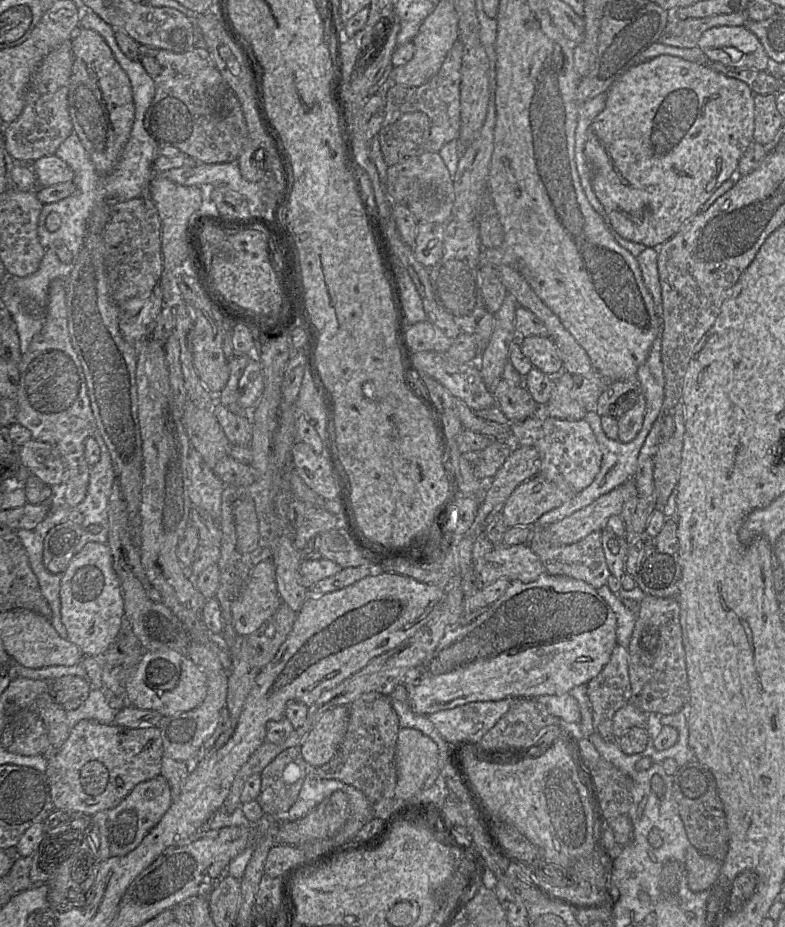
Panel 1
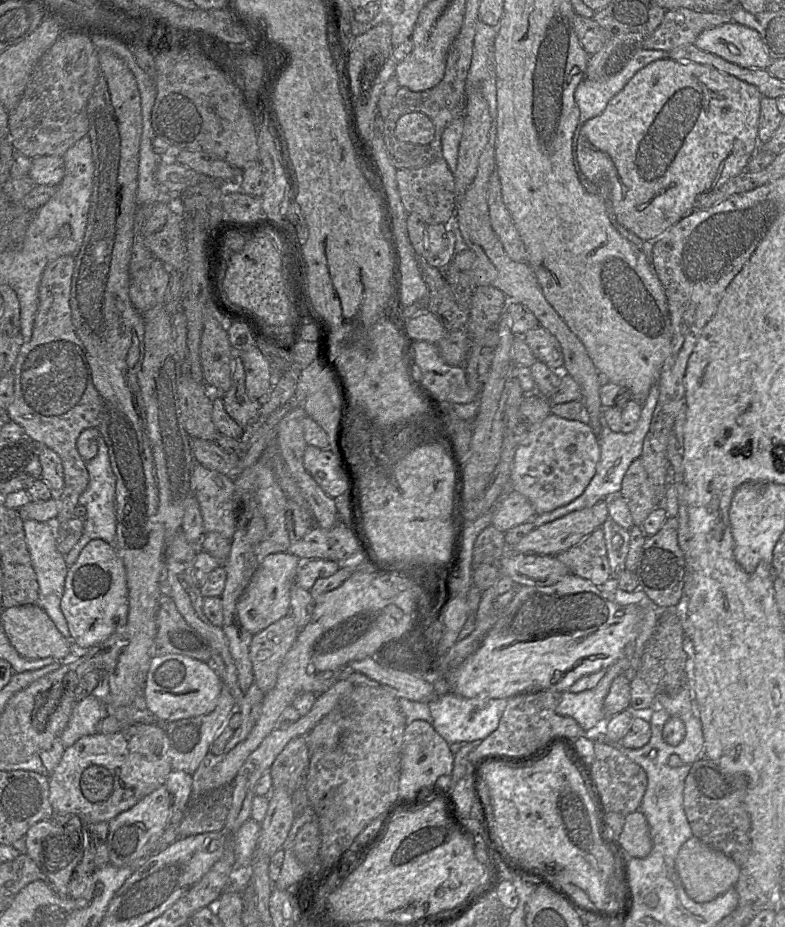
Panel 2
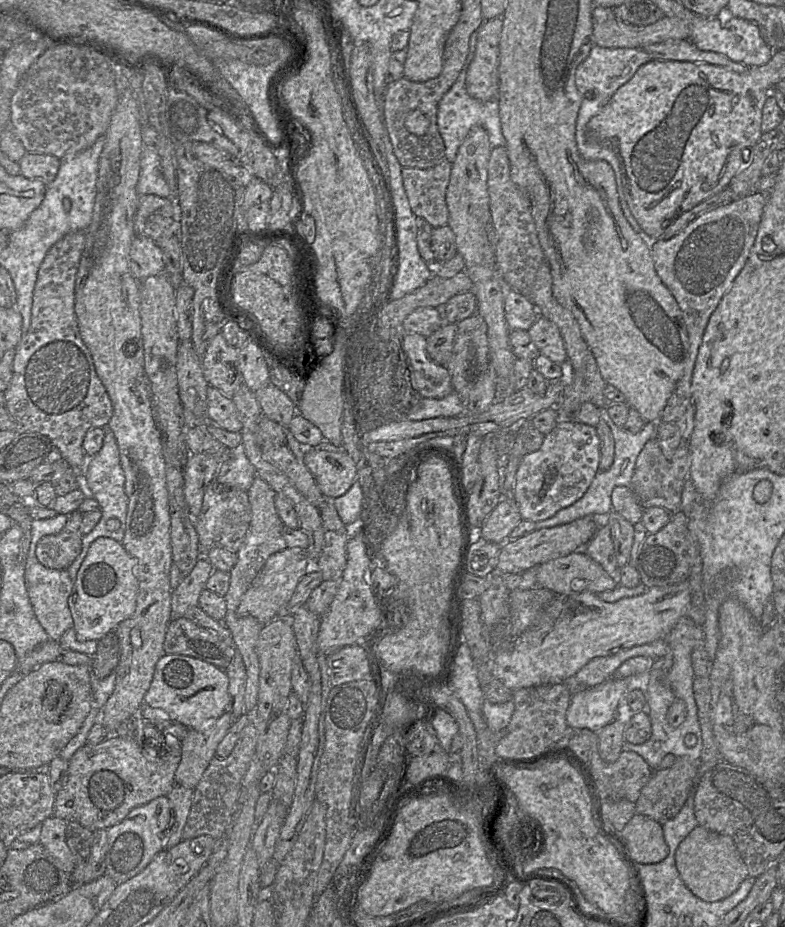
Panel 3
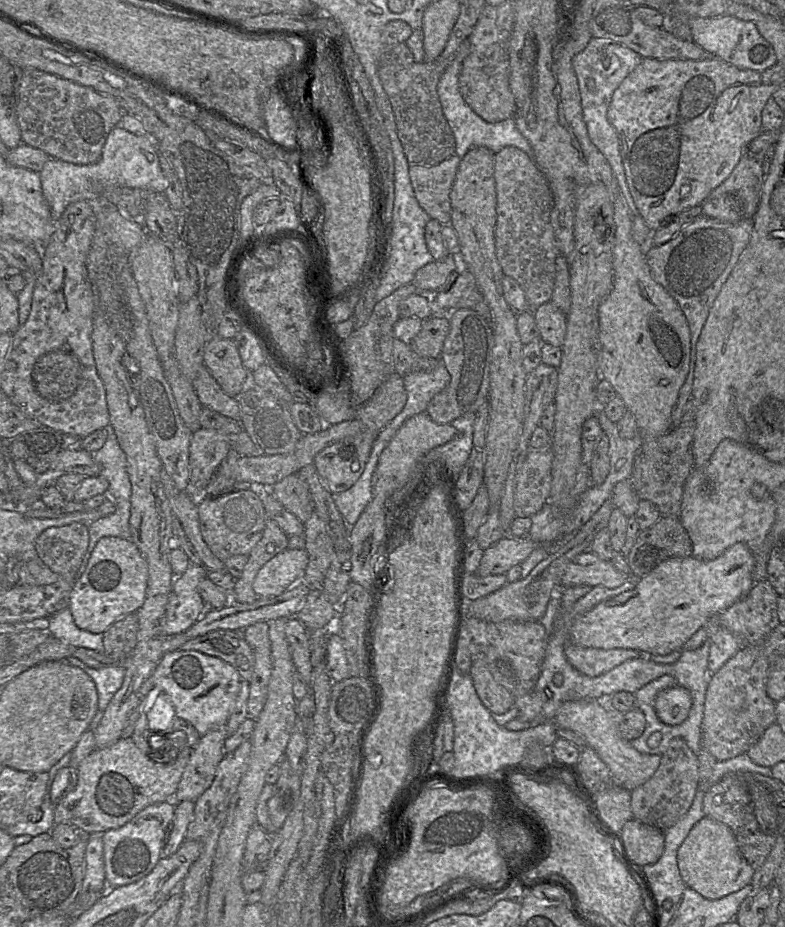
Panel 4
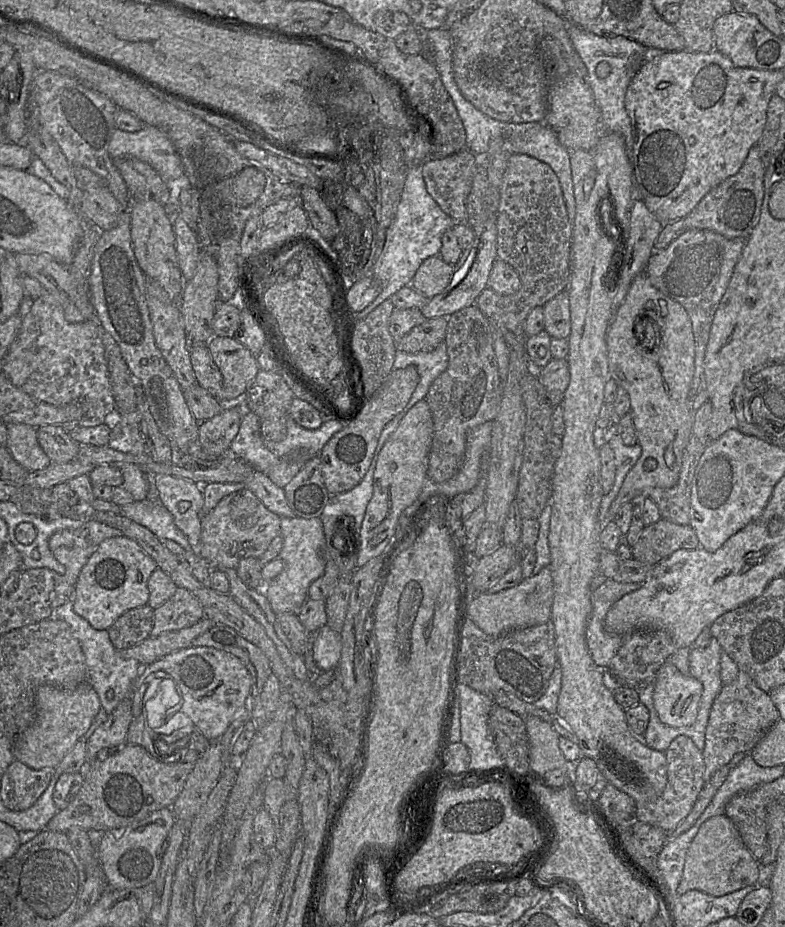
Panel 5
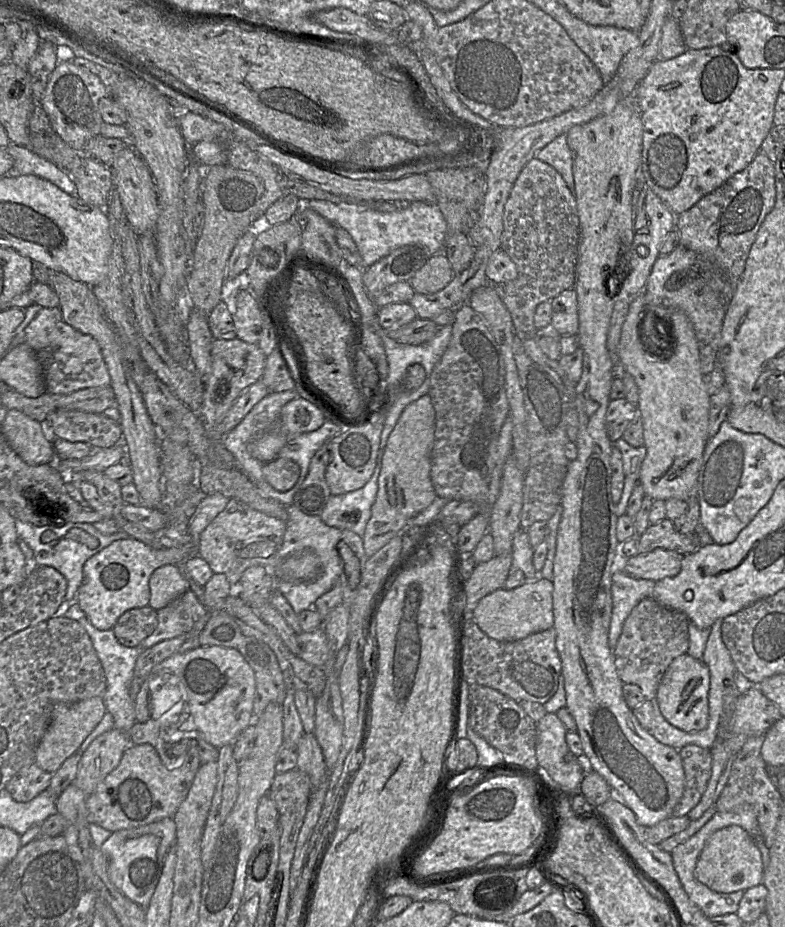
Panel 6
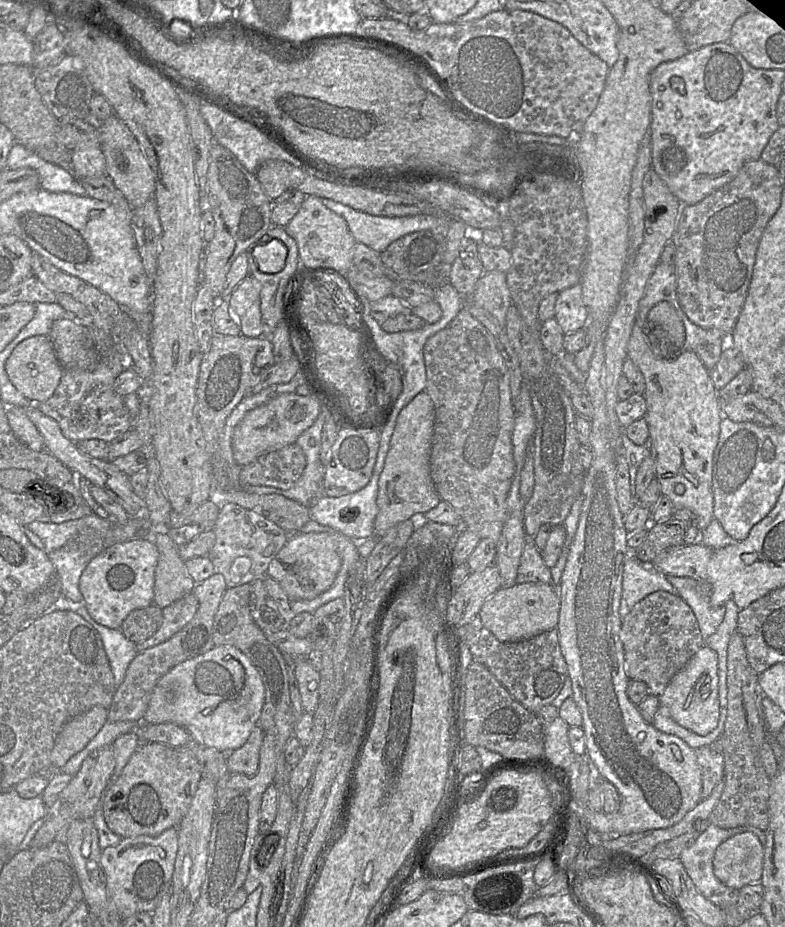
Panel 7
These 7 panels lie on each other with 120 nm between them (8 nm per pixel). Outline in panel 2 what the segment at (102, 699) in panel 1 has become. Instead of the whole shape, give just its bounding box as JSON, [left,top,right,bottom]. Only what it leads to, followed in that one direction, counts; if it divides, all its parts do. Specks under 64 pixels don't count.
[60,695,108,748]

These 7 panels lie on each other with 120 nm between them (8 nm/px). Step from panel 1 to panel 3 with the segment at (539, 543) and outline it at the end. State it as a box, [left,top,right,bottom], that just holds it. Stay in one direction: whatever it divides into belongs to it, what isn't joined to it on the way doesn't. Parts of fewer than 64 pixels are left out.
[583,525,619,581]

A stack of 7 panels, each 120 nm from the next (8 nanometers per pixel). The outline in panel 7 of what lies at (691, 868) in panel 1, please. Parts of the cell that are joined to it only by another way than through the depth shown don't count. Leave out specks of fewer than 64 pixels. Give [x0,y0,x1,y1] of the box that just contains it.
[713,831,764,890]

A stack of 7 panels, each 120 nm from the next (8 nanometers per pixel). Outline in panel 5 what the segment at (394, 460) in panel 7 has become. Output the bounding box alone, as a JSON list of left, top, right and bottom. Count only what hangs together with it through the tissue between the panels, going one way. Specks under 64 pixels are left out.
[356,399,433,567]

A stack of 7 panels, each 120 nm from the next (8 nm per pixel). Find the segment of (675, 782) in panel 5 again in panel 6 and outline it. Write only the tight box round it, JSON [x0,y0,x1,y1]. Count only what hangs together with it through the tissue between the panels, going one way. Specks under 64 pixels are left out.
[672,744,712,817]

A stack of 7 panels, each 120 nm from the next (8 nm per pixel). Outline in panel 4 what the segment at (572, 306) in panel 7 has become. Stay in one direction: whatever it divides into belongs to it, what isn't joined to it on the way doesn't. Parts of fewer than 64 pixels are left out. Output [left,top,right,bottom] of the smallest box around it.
[533,302,567,348]

